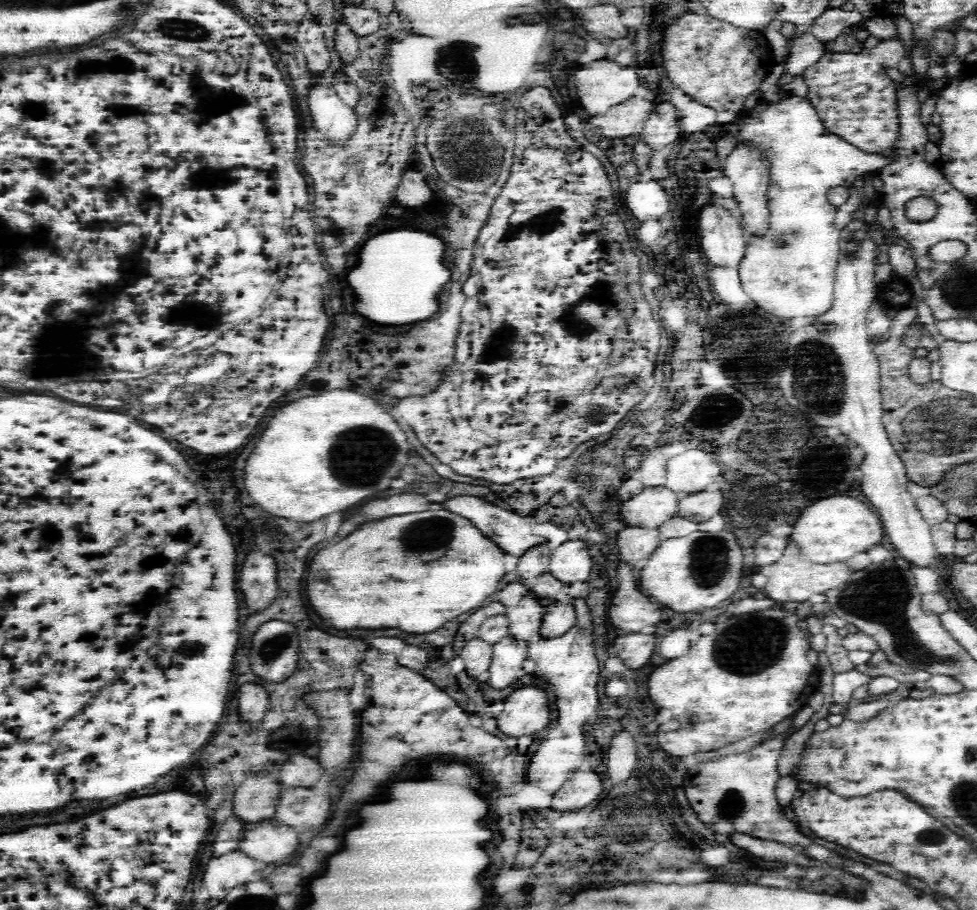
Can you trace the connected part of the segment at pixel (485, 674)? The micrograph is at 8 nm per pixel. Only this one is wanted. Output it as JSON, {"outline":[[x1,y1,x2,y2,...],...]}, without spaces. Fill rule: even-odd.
{"outline":[[480,636,466,642,460,656,466,662,466,670,472,678,476,678,480,684,488,684,490,678,490,660,494,656,494,646,490,642,484,642]]}

